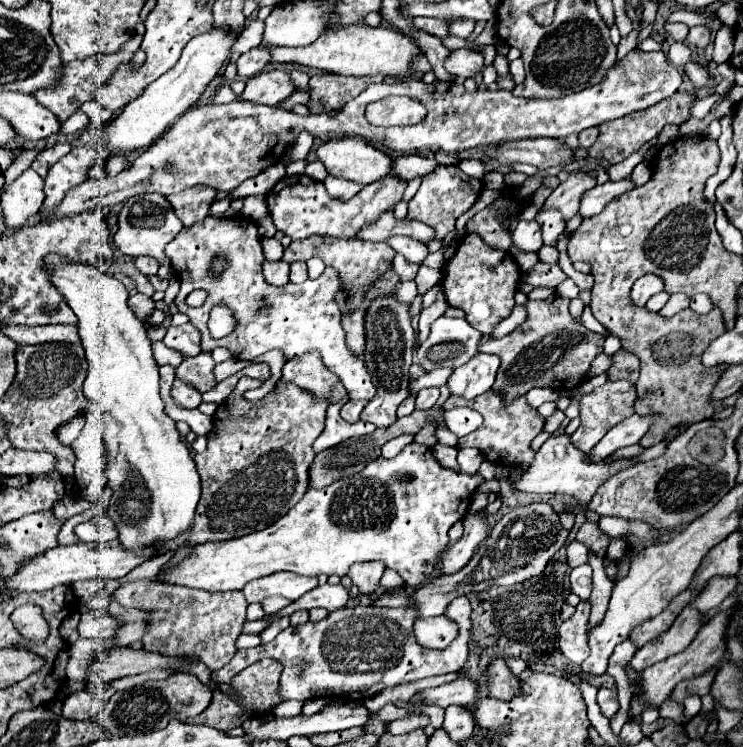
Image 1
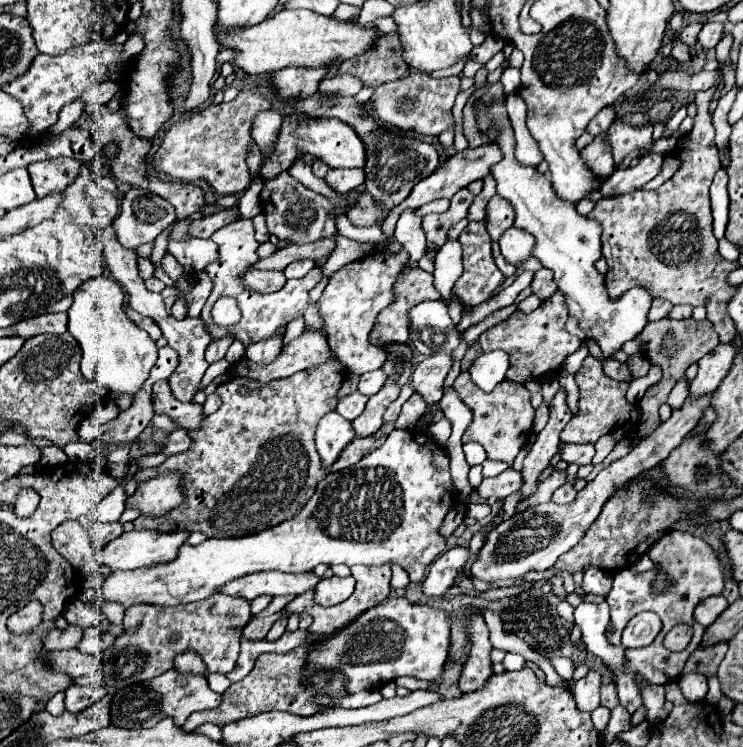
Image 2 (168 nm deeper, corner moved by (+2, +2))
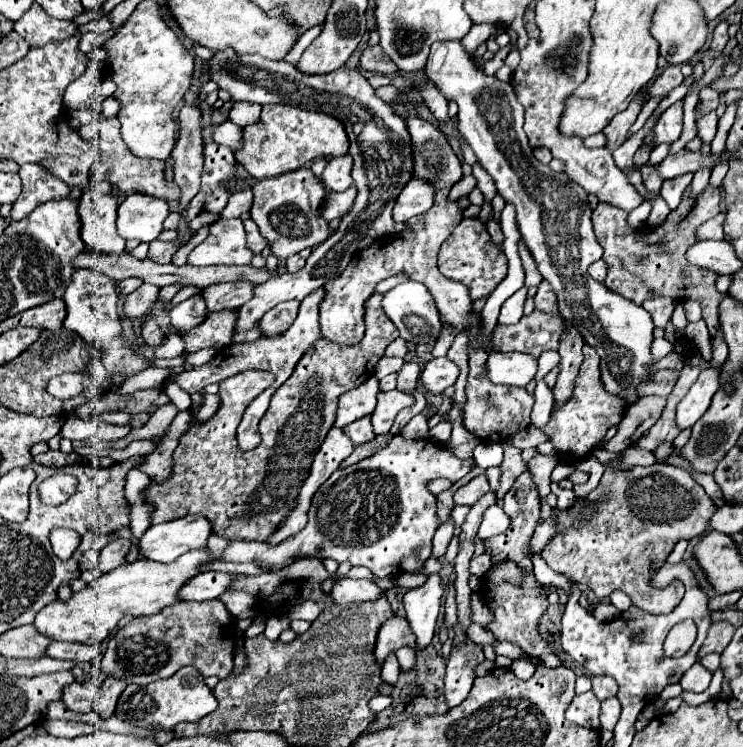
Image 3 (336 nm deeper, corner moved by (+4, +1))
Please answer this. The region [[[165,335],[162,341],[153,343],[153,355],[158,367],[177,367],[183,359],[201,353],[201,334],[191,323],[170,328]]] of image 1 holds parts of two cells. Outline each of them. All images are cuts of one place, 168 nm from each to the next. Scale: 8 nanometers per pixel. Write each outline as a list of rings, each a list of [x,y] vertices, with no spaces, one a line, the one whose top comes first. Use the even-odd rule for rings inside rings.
[[[191,323],[180,325],[179,328],[170,328],[161,342],[171,350],[180,352],[183,359],[198,356],[201,353],[200,331]]]
[[[164,342],[153,343],[153,355],[157,362],[157,366],[170,365],[177,367],[182,361],[183,356],[176,350],[171,350]]]

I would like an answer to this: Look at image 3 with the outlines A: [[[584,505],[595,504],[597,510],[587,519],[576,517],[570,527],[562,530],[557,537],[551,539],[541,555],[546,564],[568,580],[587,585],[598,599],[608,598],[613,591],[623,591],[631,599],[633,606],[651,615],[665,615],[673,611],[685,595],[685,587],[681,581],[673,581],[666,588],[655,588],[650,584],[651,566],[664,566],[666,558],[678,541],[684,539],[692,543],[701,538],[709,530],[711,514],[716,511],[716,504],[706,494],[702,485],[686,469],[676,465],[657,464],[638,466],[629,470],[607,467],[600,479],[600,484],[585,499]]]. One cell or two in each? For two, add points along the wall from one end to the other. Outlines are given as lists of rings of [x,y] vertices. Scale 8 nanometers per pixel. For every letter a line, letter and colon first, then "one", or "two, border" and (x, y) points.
A: one

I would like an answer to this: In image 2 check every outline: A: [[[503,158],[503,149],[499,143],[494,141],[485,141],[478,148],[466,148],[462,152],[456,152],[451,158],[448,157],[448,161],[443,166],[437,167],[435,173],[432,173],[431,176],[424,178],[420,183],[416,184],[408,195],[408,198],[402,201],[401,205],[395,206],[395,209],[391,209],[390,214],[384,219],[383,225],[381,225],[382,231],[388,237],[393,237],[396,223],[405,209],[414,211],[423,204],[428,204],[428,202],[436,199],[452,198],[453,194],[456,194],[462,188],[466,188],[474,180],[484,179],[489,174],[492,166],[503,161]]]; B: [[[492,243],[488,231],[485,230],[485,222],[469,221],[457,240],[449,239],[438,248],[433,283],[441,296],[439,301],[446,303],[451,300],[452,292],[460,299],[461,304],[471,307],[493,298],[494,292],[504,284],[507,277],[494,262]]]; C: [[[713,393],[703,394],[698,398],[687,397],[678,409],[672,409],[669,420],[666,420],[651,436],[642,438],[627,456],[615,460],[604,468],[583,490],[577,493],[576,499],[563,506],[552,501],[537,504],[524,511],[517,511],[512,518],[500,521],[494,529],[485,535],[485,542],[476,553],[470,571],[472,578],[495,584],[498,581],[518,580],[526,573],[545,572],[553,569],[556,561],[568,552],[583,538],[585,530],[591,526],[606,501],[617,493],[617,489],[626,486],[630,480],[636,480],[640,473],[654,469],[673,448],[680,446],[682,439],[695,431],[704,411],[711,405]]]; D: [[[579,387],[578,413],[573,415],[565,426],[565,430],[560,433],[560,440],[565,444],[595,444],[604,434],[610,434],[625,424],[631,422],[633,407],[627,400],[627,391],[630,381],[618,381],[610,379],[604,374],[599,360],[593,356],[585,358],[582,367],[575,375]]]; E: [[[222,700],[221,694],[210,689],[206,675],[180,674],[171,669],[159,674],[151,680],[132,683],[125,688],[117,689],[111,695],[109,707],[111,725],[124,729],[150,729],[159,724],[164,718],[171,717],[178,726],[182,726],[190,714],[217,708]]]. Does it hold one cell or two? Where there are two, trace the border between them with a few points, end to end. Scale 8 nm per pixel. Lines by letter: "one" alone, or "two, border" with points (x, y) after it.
A: one
B: two, border (457, 239), (462, 252), (462, 270), (452, 286), (453, 291)
C: one
D: one
E: one

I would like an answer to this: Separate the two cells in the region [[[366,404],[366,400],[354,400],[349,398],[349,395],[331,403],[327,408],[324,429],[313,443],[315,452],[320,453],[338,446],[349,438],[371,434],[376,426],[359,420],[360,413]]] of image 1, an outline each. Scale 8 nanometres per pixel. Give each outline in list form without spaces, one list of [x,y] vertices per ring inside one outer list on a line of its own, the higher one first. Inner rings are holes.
[[[346,395],[341,400],[328,406],[324,429],[322,429],[322,433],[318,435],[313,443],[315,452],[320,453],[328,448],[338,446],[338,444],[349,438],[366,436],[366,434],[371,434],[376,428],[374,424],[363,422],[363,420],[349,423],[342,419],[341,408],[350,399],[349,395]]]
[[[350,399],[341,408],[340,414],[342,419],[349,423],[356,423],[360,419],[360,413],[362,409],[366,407],[366,400],[354,400]]]

